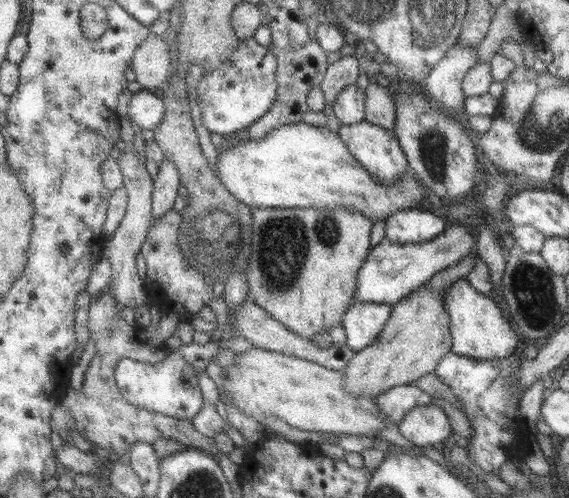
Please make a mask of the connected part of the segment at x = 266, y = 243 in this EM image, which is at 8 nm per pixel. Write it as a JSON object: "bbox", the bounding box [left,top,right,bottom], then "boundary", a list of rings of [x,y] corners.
{"bbox":[247,208,373,339],"boundary":[[[258,208],[252,209],[252,215],[255,216],[255,230],[252,243],[252,254],[248,258],[248,272],[247,280],[249,281],[250,299],[264,308],[268,313],[272,314],[276,319],[280,319],[284,325],[290,327],[292,331],[296,331],[298,335],[312,339],[318,332],[327,331],[332,332],[332,327],[344,324],[344,315],[352,304],[355,302],[355,295],[357,292],[358,281],[360,276],[360,269],[367,261],[371,253],[373,221],[369,220],[364,213],[360,211],[352,211],[348,208],[334,208],[334,209],[278,209],[278,208]]]}

